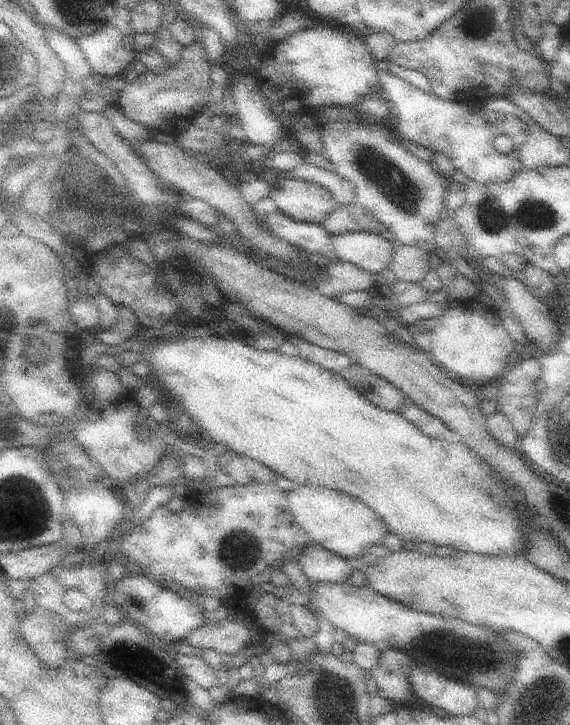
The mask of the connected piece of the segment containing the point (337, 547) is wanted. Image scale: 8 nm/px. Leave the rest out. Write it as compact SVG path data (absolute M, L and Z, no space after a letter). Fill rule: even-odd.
M299 484L285 494L287 508L295 524L306 532L310 541L349 562L354 563L365 556L371 547L382 544L388 534L388 528L386 524L382 524L382 518L374 510L366 508L366 504L362 504L358 498L346 492Z

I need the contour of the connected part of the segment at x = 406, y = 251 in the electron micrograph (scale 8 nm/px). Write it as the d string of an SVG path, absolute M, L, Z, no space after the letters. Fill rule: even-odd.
M399 245L389 268L397 281L421 283L431 270L428 261L431 255L415 247Z

